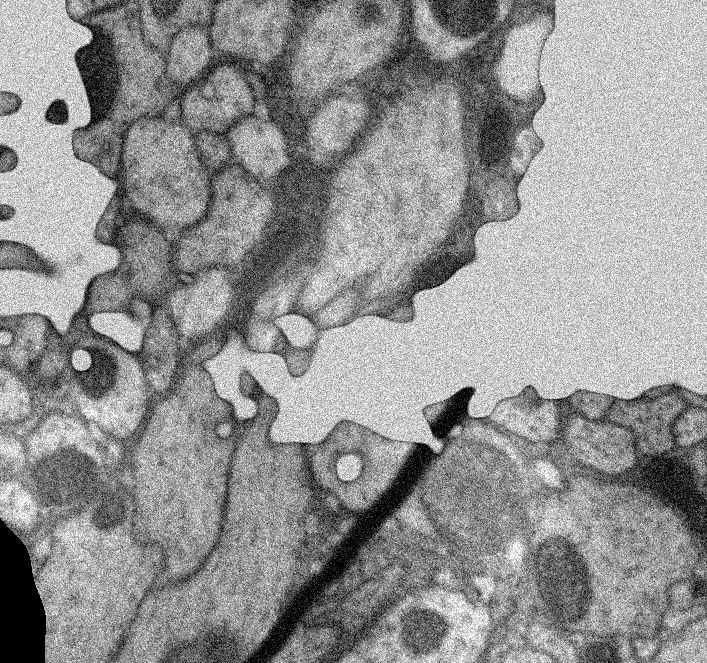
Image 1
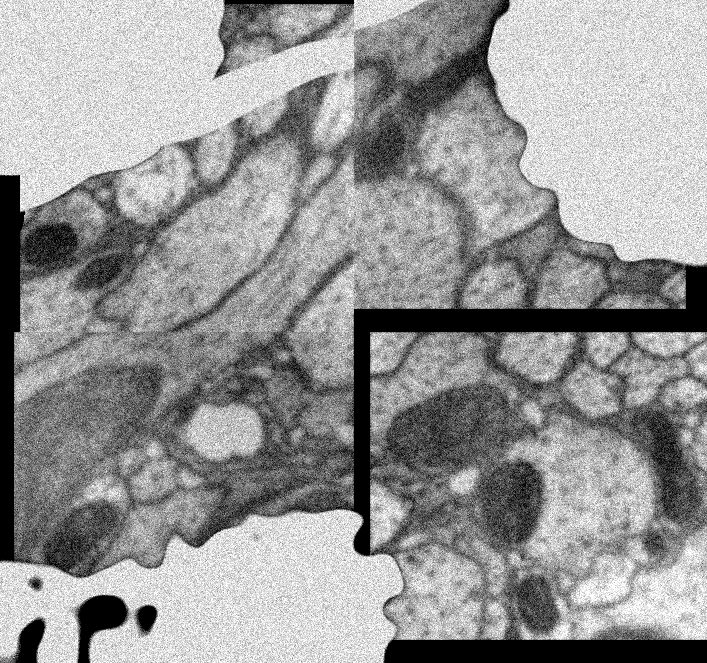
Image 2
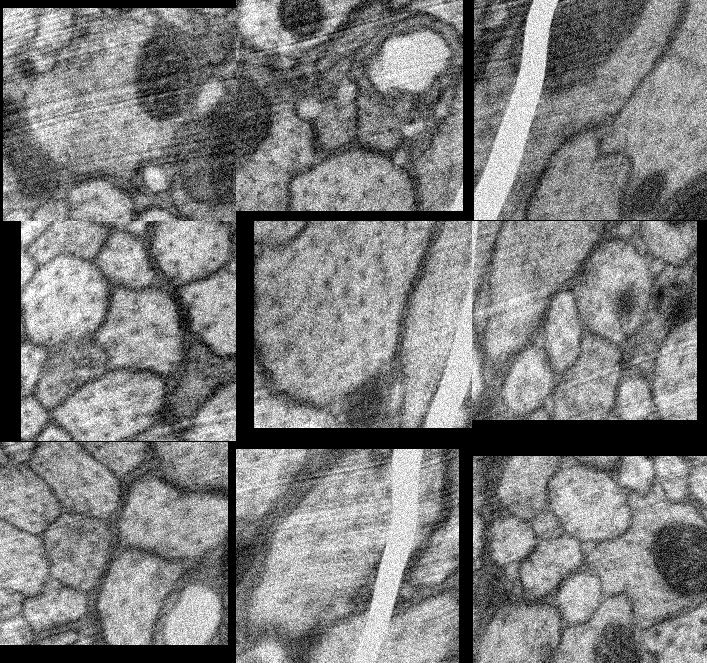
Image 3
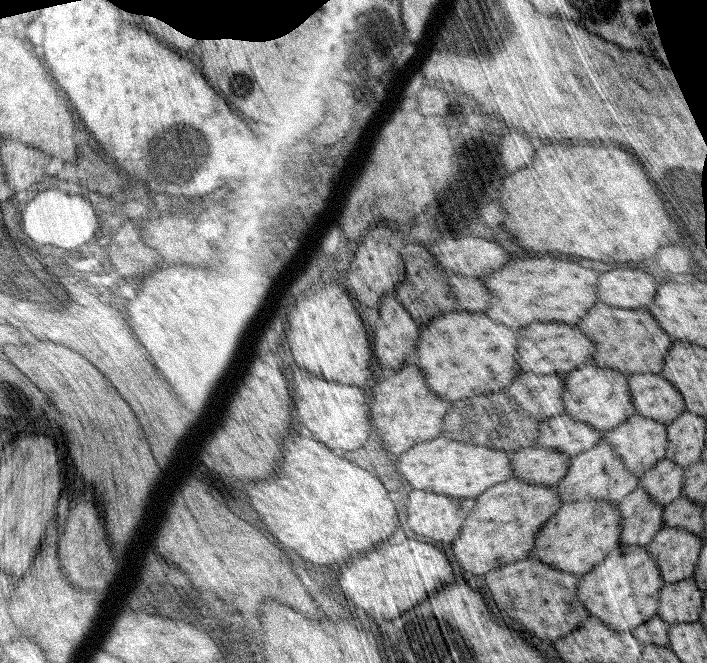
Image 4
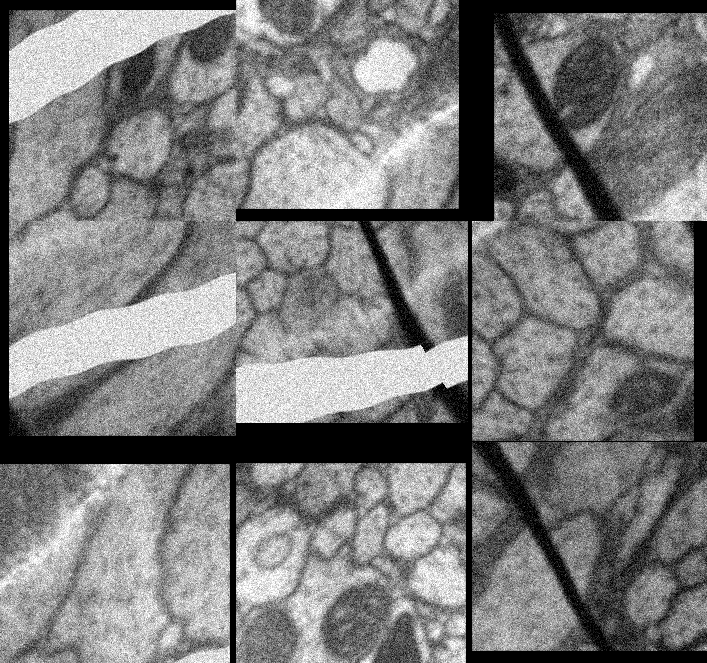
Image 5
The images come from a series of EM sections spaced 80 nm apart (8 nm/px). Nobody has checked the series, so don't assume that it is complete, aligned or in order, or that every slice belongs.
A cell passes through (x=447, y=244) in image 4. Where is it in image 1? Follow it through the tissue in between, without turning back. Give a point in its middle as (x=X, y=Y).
(x=696, y=423)

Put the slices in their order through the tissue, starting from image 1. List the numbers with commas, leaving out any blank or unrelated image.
1, 3, 2, 5, 4

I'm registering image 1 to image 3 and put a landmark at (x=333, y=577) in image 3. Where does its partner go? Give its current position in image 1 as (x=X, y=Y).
(x=400, y=112)

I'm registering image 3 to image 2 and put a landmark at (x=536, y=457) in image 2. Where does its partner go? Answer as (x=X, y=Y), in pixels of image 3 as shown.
(x=143, y=128)

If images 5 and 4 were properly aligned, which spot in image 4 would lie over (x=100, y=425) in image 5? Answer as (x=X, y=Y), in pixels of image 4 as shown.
(x=192, y=511)

